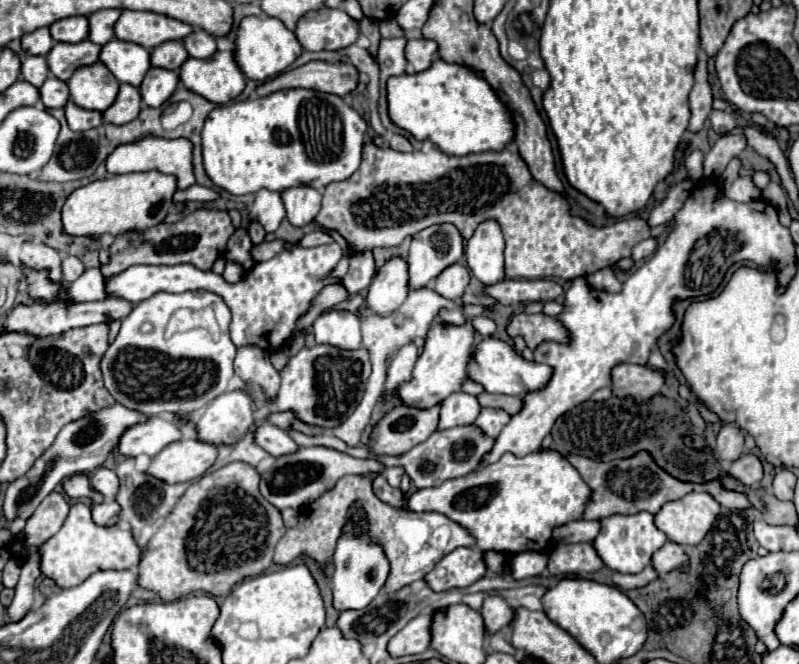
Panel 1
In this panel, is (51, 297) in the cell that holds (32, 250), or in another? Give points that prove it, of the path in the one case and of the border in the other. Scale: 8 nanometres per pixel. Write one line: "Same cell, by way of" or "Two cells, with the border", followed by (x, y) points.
Two cells, with the border (21, 269), (32, 269), (37, 271), (45, 270), (47, 271), (49, 279), (52, 282), (61, 283)

